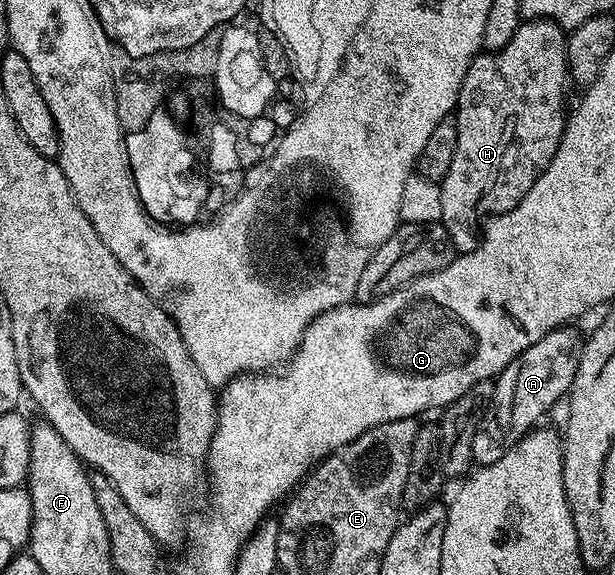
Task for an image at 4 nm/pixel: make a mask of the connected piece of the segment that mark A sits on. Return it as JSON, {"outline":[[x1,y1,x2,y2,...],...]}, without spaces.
{"outline":[[572,329,548,331,542,341,534,341,530,349,514,357,514,361,496,376,492,402,480,420,480,428,474,433,472,461,477,468,494,465,498,457,533,430,539,424,536,422,571,391,574,373,580,364,582,343,579,338,576,340,574,332,568,330]]}

